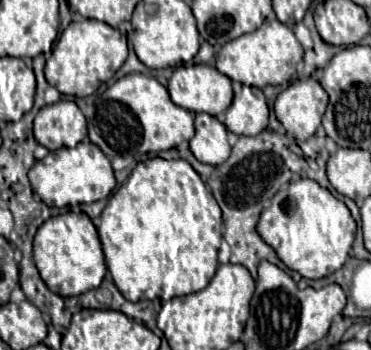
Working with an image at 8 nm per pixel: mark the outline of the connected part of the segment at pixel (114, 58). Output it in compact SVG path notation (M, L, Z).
M88 18L82 22L68 24L56 48L52 50L52 56L46 62L44 74L48 84L56 86L60 94L90 96L94 94L92 90L98 90L100 84L110 80L120 70L126 58L128 58L128 46L122 40L122 34L100 20Z

